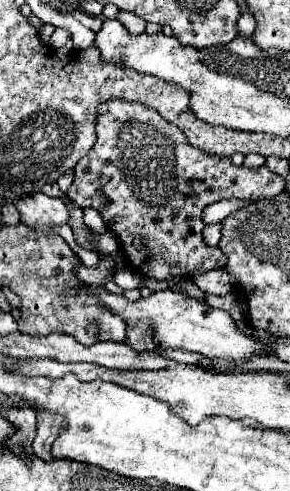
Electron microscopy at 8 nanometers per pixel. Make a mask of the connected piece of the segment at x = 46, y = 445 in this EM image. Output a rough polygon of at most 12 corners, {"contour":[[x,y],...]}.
{"contour":[[59,415],[37,416],[34,455],[52,459],[50,445],[62,423]]}

